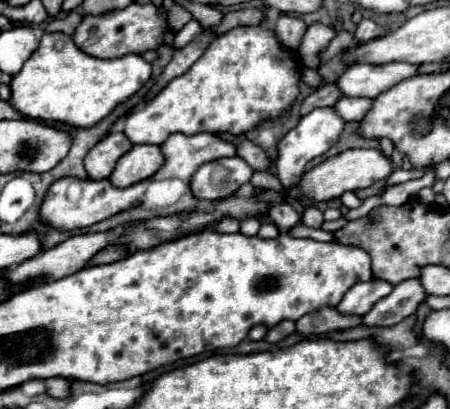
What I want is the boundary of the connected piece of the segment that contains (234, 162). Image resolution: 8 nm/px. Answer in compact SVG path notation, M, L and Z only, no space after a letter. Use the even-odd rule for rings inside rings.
M227 157L205 163L191 181L191 191L199 199L225 199L241 185L249 183L253 169L241 157Z

